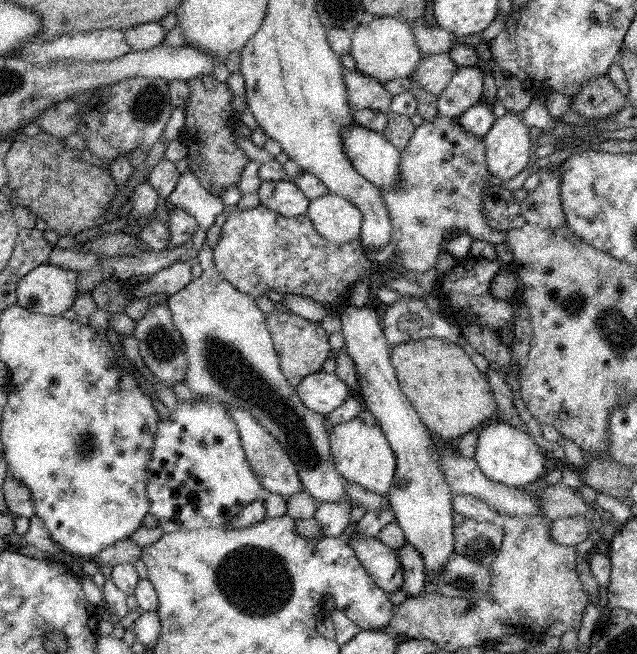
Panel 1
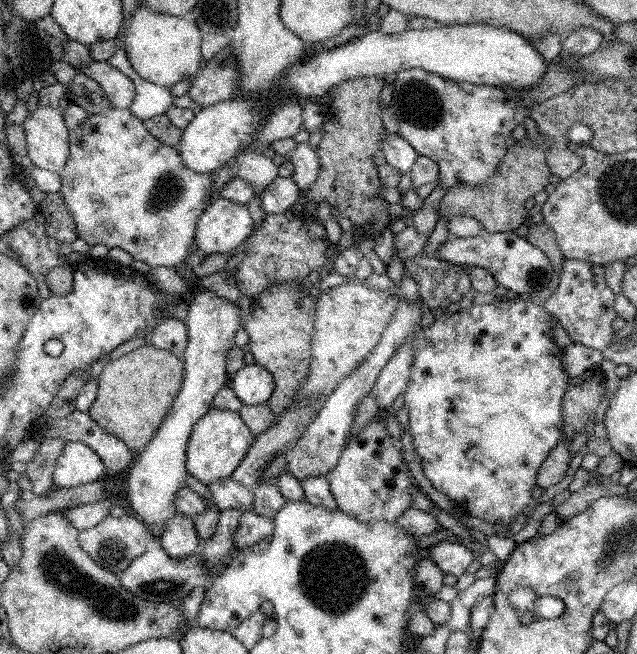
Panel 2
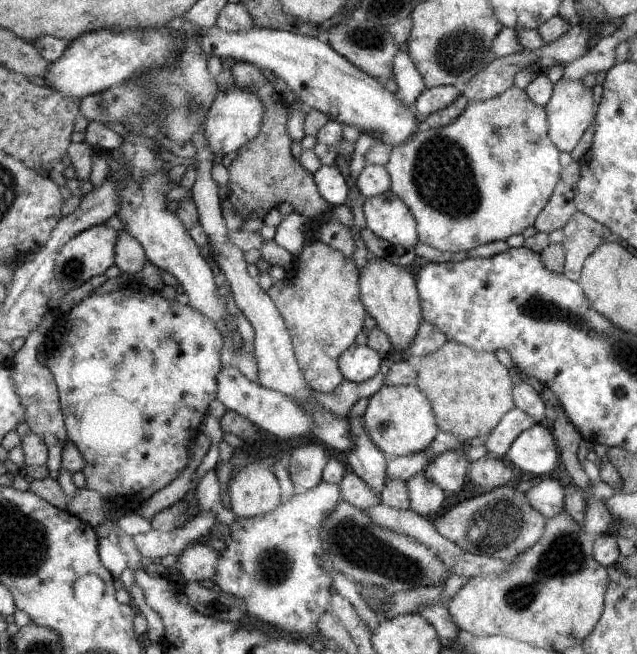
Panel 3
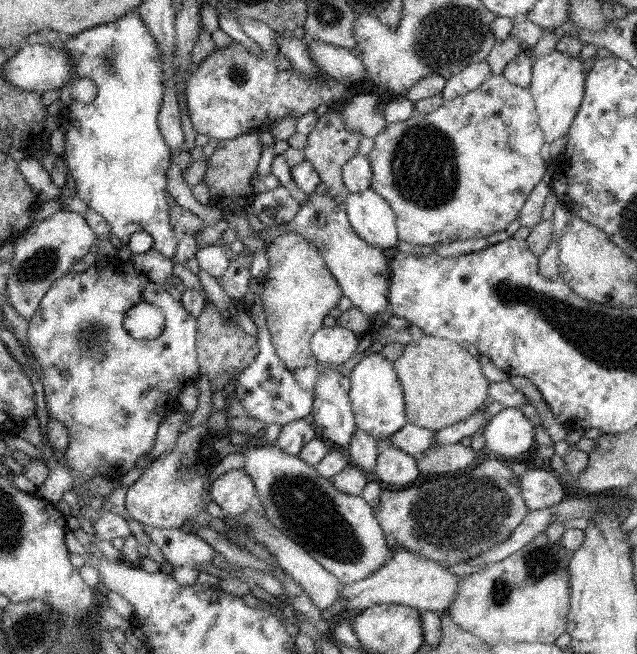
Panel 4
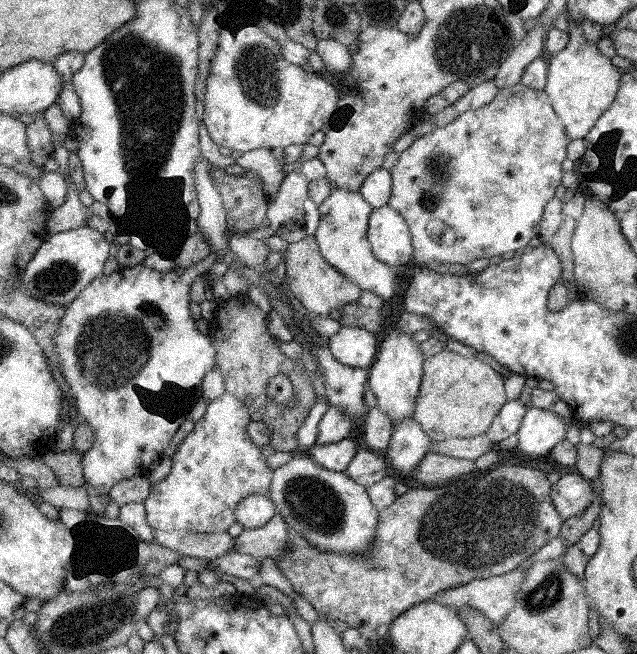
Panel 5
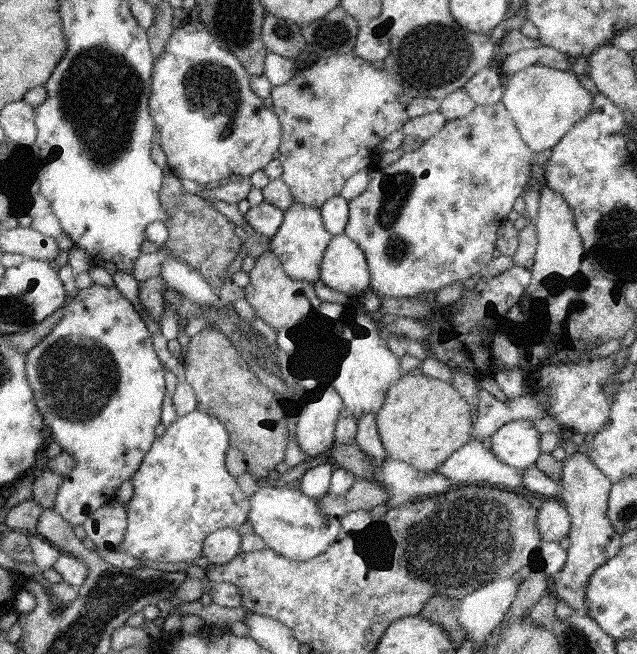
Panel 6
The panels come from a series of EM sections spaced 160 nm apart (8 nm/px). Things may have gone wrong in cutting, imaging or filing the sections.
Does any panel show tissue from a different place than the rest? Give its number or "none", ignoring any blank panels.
none

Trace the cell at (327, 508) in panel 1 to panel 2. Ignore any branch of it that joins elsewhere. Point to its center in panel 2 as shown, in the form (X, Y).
(226, 495)

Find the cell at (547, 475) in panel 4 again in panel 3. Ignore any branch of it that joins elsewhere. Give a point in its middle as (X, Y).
(547, 496)

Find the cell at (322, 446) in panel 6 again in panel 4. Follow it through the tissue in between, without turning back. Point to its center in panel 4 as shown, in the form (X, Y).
(295, 436)

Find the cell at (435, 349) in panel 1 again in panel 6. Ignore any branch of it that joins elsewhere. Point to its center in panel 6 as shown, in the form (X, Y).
(424, 422)

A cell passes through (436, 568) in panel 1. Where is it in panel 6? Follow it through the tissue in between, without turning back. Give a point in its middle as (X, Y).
(303, 241)

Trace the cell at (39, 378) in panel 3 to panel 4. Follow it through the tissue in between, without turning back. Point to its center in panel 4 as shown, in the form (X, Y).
(43, 255)

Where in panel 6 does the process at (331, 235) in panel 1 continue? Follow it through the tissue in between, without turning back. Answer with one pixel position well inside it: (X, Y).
(346, 269)

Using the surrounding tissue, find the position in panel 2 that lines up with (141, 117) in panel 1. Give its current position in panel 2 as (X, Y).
(421, 106)

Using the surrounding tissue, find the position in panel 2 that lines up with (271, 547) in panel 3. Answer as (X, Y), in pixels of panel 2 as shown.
(342, 558)

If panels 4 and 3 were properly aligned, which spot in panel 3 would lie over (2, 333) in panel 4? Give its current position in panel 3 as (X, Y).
(23, 347)

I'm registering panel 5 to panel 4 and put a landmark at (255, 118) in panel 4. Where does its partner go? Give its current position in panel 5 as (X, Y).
(274, 130)

